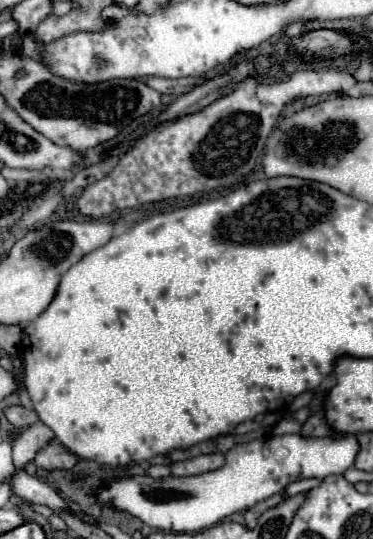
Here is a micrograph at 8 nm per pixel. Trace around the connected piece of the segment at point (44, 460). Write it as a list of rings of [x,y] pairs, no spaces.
[[[49,441],[39,451],[39,467],[45,471],[61,471],[61,469],[73,469],[81,459],[75,453],[69,453],[59,441]]]

